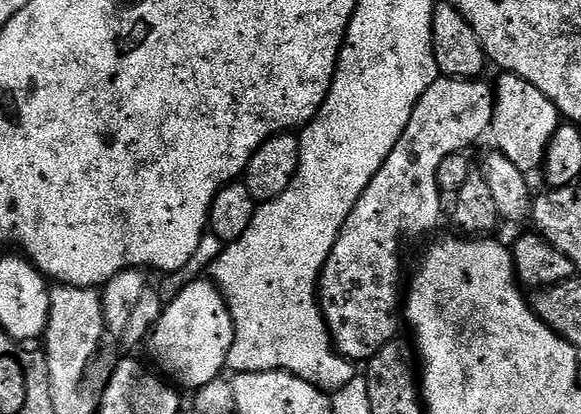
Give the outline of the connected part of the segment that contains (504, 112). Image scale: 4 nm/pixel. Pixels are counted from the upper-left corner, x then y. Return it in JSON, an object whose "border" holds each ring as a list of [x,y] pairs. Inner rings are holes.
{"border":[[[501,73],[499,77],[494,84],[495,101],[490,134],[494,136],[497,151],[504,153],[514,166],[528,174],[543,165],[551,136],[560,123],[560,113],[555,104],[532,83],[510,73]]]}

